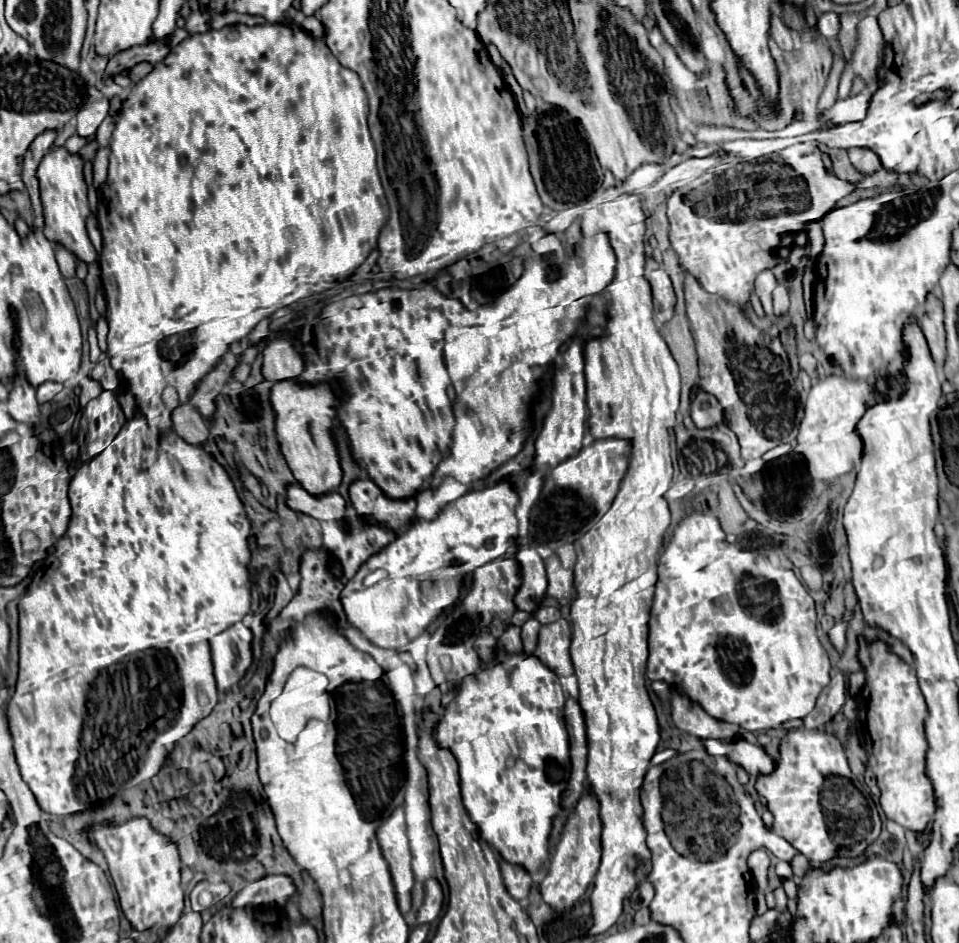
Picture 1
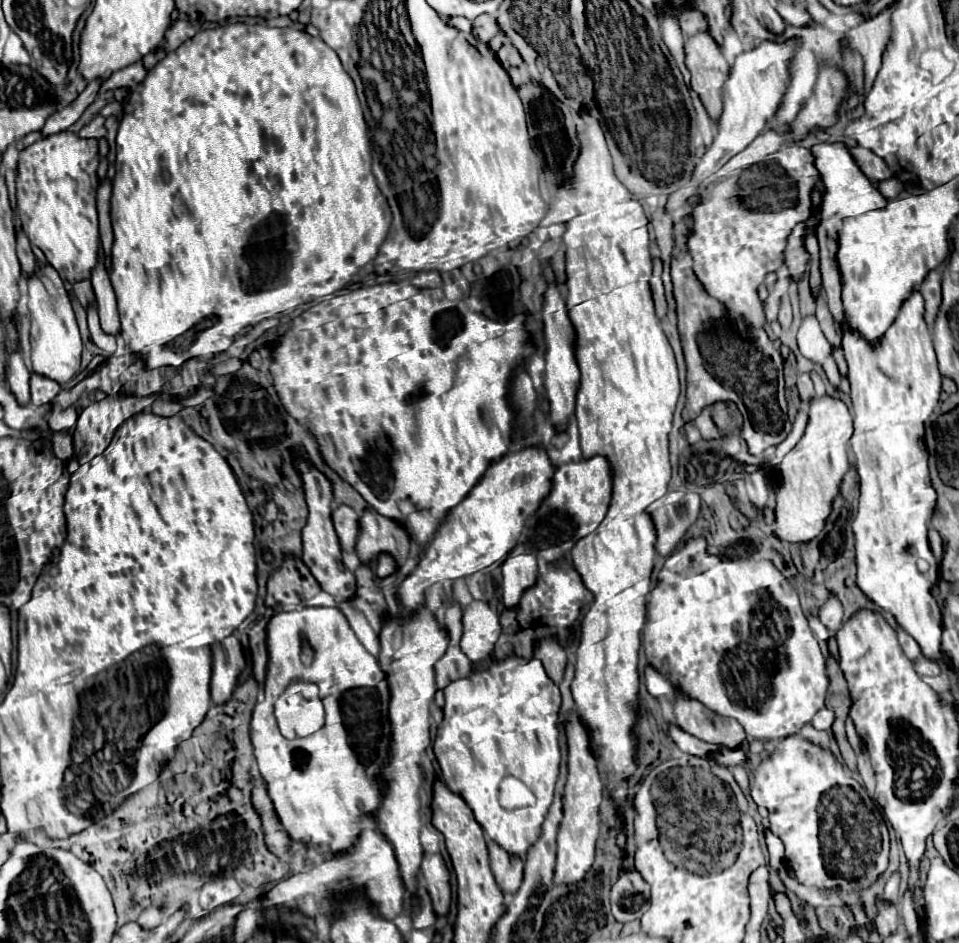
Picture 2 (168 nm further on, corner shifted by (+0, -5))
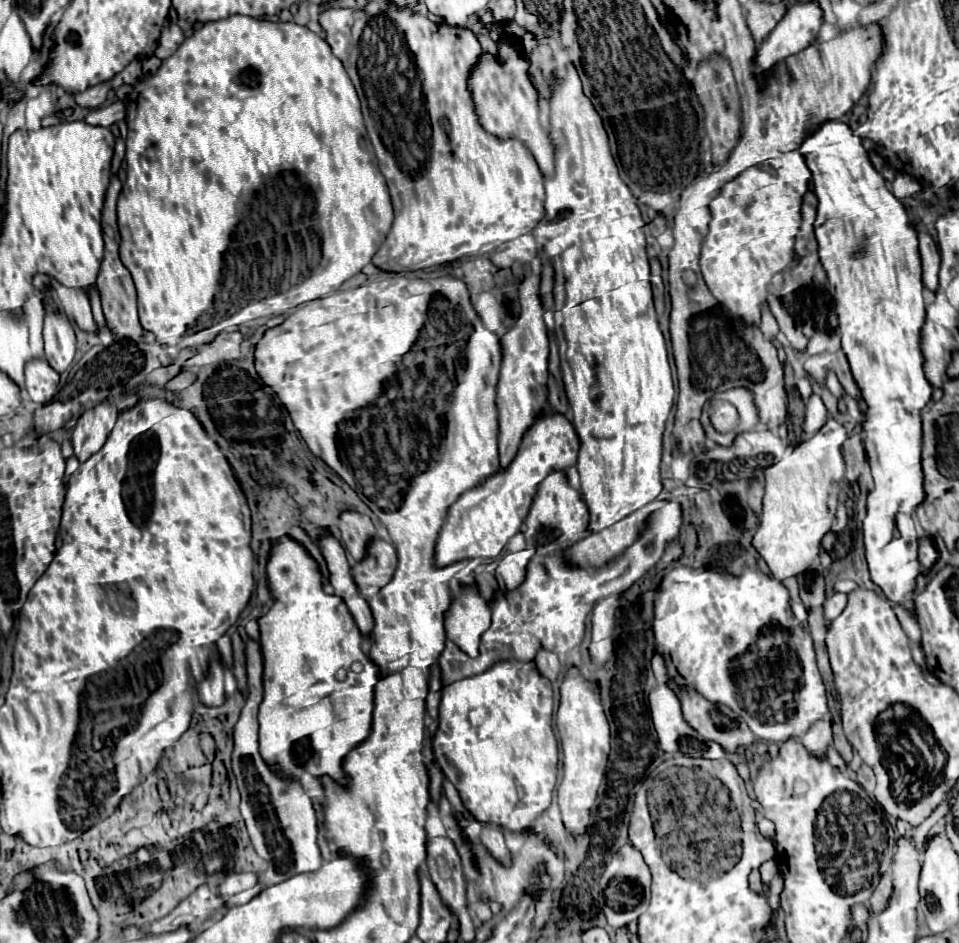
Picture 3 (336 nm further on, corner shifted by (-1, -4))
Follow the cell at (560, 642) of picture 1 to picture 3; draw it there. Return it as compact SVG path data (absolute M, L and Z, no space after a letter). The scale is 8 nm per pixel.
M540 650L540 652L536 654L534 662L536 662L536 666L538 666L538 672L540 672L542 676L546 676L550 682L554 682L554 680L558 678L562 666L560 666L560 660L558 660L558 656L556 656L554 652Z

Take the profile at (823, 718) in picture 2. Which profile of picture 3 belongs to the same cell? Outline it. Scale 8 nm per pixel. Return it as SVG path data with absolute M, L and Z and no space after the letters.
M826 720L816 722L810 730L802 736L802 744L818 758L826 758L826 750L832 744L832 726Z

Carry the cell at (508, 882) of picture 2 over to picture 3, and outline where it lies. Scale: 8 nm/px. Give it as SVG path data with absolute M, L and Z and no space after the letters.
M482 826L482 832L480 832L480 840L482 840L482 844L486 846L486 850L498 860L498 862L502 862L502 864L510 864L510 852L508 852L508 848L506 848L506 844L504 844L504 836L502 836L502 832L496 828L496 826Z

